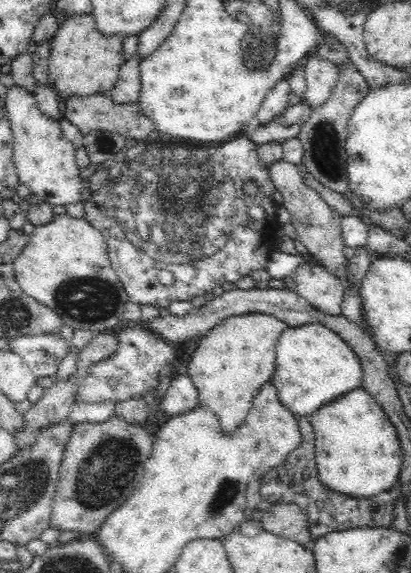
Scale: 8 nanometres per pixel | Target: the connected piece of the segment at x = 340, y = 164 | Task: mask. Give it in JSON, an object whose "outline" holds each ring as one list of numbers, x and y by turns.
{"outline":[[347,58,338,67,338,78,333,93,317,108,310,111,310,117,304,123,298,138,304,148,302,167,305,167,313,176,330,191,341,195,348,195,347,186,347,155,345,154,347,125,350,121,352,109,367,97,371,86,359,68,353,64,351,58]]}

